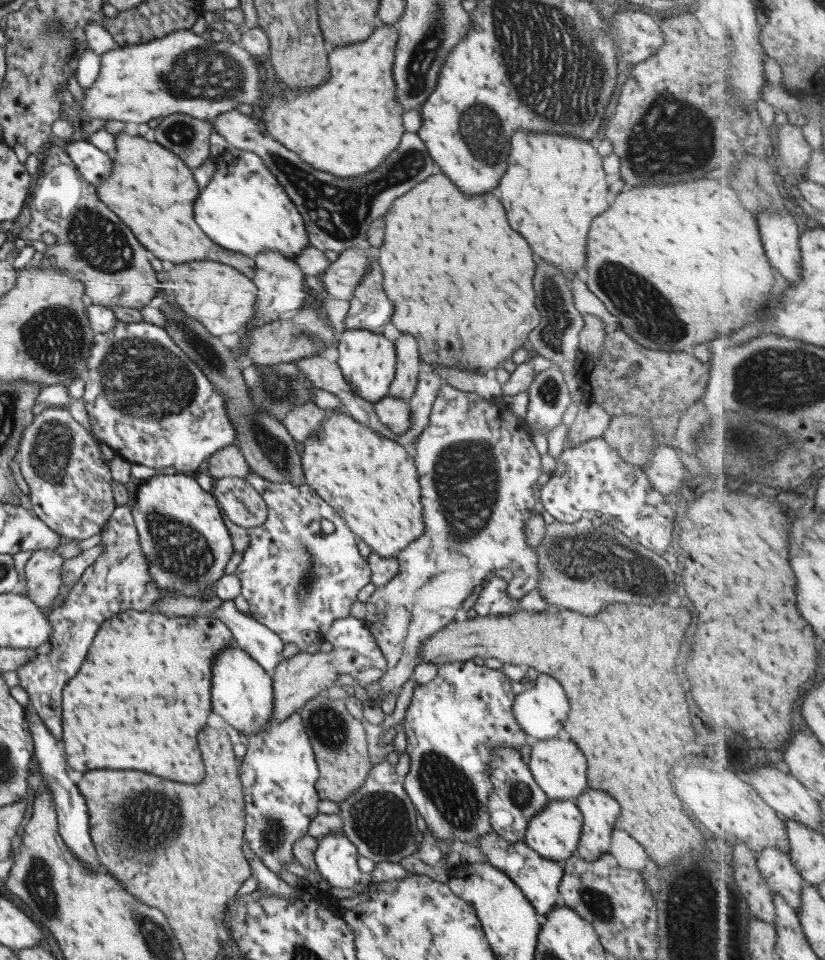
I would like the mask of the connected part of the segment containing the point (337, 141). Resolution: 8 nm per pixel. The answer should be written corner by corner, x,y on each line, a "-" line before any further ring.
379,23
364,42
327,50
331,78
317,86
317,90
295,94
293,100
267,96
267,101
259,108
260,114
257,115
263,120
267,134
315,170
333,174
335,178
355,178
375,170
384,162
385,157
397,149
401,134
405,132
401,125
403,107
393,100
393,90
396,87
392,71
396,41
395,26

